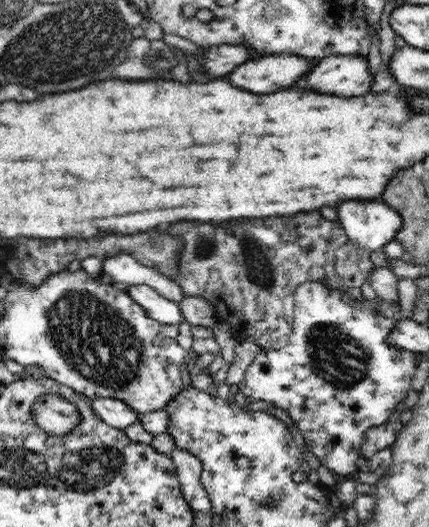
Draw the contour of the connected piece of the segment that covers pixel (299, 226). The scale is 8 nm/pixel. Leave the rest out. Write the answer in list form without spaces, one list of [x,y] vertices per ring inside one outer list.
[[[299,213],[296,216],[264,217],[264,219],[248,219],[246,217],[215,222],[214,224],[184,220],[174,222],[174,225],[170,229],[163,230],[170,230],[170,233],[184,238],[183,259],[180,261],[180,276],[174,283],[183,288],[186,297],[200,297],[213,305],[217,320],[226,322],[232,331],[232,336],[236,340],[236,343],[248,337],[254,337],[255,343],[260,346],[260,349],[277,350],[290,343],[294,326],[295,293],[299,290],[300,285],[307,284],[308,282],[319,282],[326,278],[332,288],[347,291],[350,287],[360,288],[364,283],[369,283],[370,275],[375,269],[371,261],[371,250],[361,248],[358,244],[355,244],[348,237],[346,230],[342,228],[338,220],[330,221],[320,213]]]

